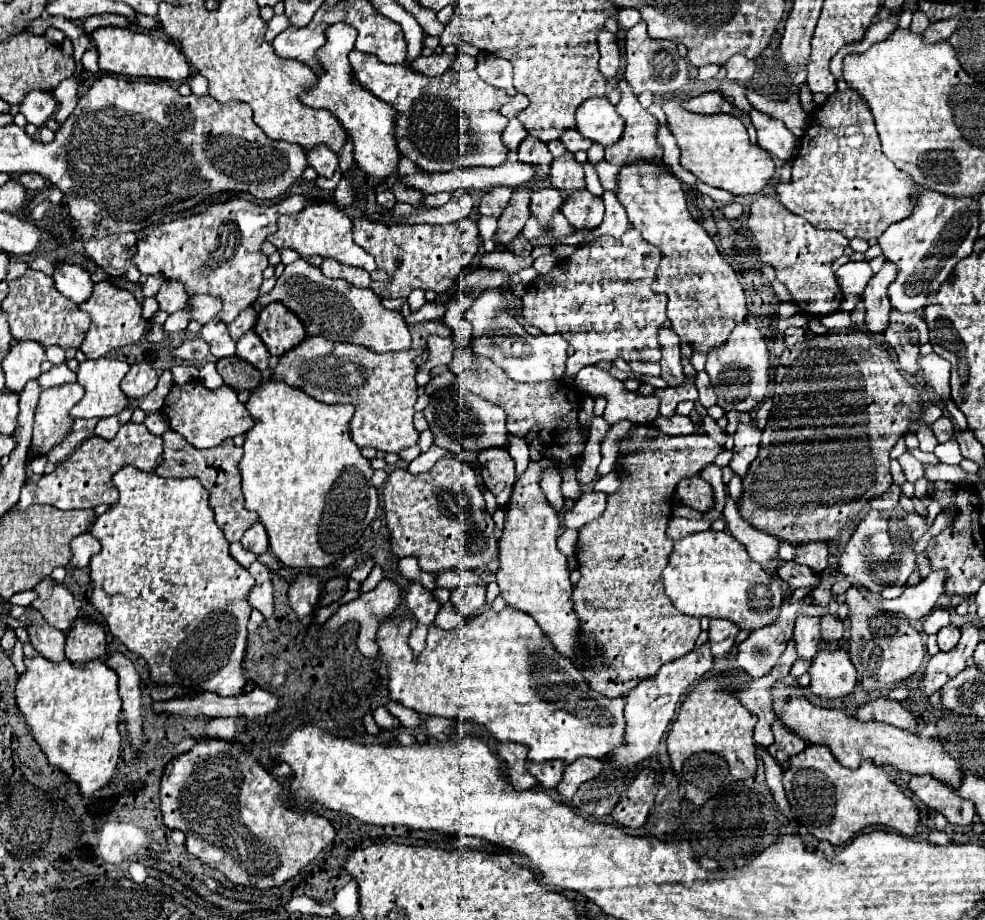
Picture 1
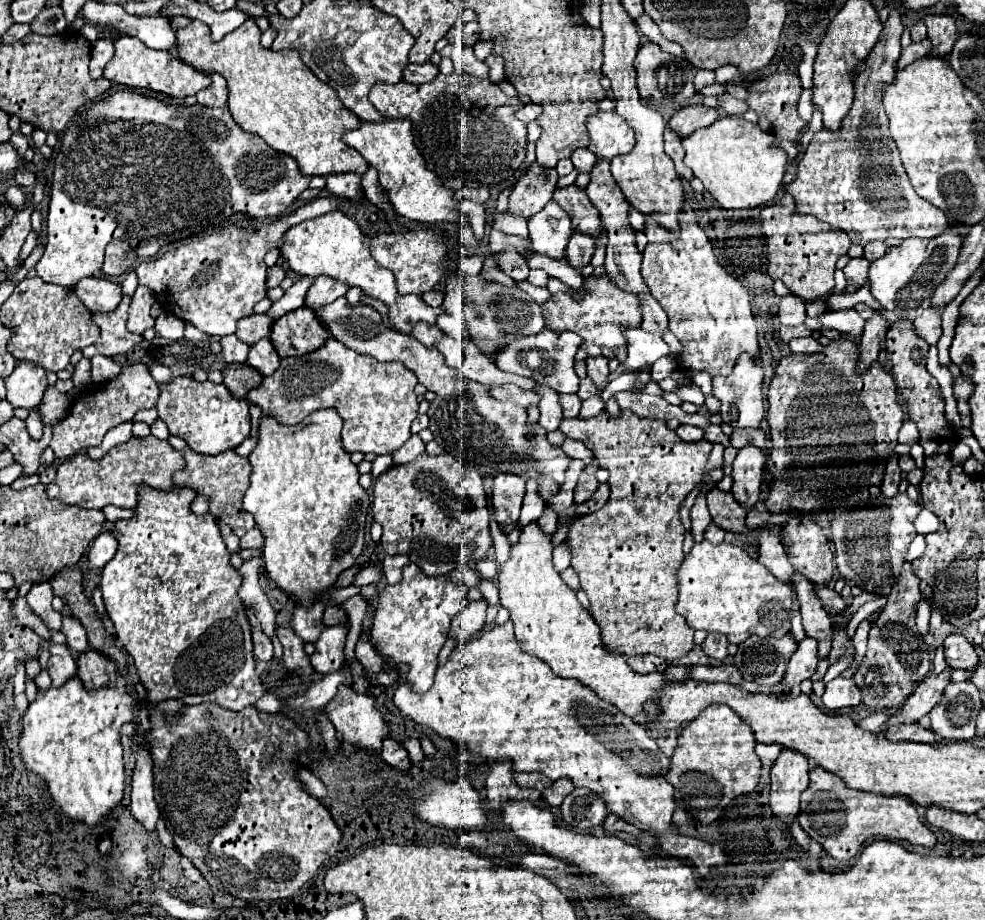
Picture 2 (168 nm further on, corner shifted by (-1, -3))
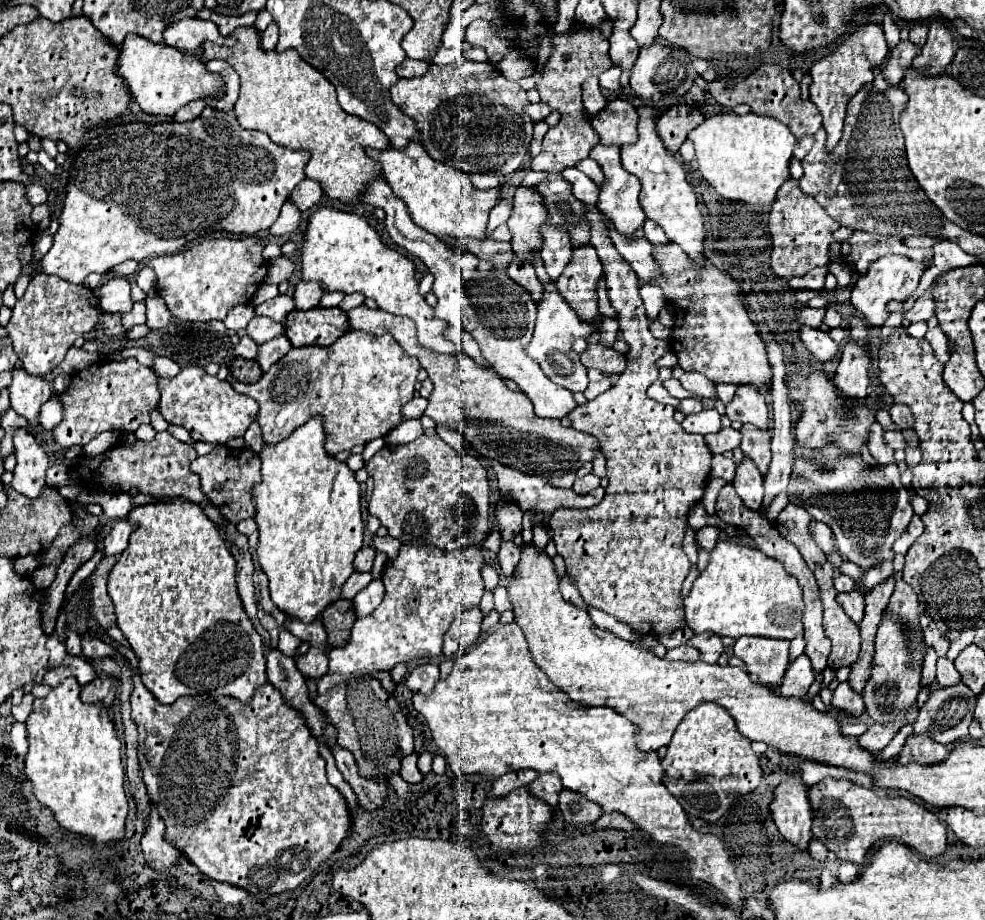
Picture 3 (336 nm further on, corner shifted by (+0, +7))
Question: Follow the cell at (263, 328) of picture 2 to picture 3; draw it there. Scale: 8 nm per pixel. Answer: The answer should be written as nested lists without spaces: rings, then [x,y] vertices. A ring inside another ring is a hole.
[[[255,316],[249,324],[247,324],[247,336],[253,338],[257,344],[263,344],[275,336],[283,334],[283,324],[267,318],[267,316]]]

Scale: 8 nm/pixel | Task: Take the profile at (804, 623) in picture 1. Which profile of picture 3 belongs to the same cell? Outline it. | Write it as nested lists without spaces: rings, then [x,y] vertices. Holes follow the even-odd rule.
[[[801,654],[789,664],[789,668],[783,676],[781,696],[799,696],[799,698],[803,698],[813,680],[815,680],[813,666],[811,666],[809,658],[805,654]]]

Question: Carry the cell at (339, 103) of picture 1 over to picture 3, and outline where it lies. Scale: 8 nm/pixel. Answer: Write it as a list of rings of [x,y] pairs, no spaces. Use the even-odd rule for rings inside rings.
[[[409,142],[405,148],[387,146],[385,150],[367,150],[367,156],[381,164],[383,176],[393,188],[393,194],[405,202],[409,216],[423,230],[445,240],[469,236],[479,240],[485,238],[489,210],[499,202],[499,188],[475,190],[465,172],[431,160],[417,142]]]

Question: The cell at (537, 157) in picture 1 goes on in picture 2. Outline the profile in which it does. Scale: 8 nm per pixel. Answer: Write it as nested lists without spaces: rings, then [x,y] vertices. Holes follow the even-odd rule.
[[[538,164],[530,166],[510,194],[508,212],[514,216],[522,216],[526,220],[532,218],[552,200],[552,194],[556,190],[556,180],[558,180],[556,170],[542,168]]]

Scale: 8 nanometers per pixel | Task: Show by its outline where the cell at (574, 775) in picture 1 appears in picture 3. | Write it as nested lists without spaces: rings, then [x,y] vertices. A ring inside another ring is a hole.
[[[553,772],[541,774],[535,782],[529,784],[529,792],[533,792],[533,796],[545,800],[549,806],[557,806],[557,796],[561,790],[563,790],[561,778]]]

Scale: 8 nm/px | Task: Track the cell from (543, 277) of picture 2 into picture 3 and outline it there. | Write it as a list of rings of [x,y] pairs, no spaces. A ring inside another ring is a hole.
[[[549,278],[549,282],[543,284],[543,298],[539,300],[537,310],[537,324],[531,342],[525,346],[525,352],[539,362],[543,372],[559,386],[571,390],[571,392],[583,392],[589,384],[587,370],[579,362],[579,354],[573,352],[573,342],[579,338],[589,338],[597,334],[597,328],[593,324],[585,324],[575,310],[571,310],[569,304],[565,304],[565,298],[557,292],[555,280]]]

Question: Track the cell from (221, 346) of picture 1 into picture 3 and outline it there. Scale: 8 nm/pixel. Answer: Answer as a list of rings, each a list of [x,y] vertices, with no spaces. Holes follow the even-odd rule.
[[[243,336],[239,340],[239,344],[233,346],[233,354],[241,356],[241,358],[255,358],[257,356],[257,344],[249,336]]]

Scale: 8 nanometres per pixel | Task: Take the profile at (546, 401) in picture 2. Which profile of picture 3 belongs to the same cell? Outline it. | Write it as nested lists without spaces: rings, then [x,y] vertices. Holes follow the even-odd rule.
[[[489,270],[481,272],[477,280],[469,280],[465,284],[465,296],[469,300],[463,312],[463,324],[467,332],[479,342],[483,358],[495,368],[495,372],[503,378],[517,382],[517,386],[529,396],[535,406],[535,414],[541,418],[563,418],[567,416],[577,404],[573,394],[555,382],[551,382],[539,364],[523,352],[523,346],[531,340],[535,328],[535,312],[537,302],[531,298],[525,288],[517,282],[509,280],[503,270]]]

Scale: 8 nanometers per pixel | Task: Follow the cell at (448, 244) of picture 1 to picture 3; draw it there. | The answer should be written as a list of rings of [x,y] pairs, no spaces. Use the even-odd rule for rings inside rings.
[[[301,280],[297,284],[297,290],[293,292],[295,308],[297,310],[315,308],[319,304],[319,300],[323,298],[323,294],[325,294],[325,288],[319,282],[305,282],[305,280]]]

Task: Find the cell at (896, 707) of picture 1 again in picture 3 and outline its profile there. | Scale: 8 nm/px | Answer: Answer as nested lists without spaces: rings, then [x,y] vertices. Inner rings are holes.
[[[911,734],[901,750],[907,752],[907,762],[917,760],[923,764],[933,764],[949,754],[949,748],[945,744],[935,742],[929,734]]]

